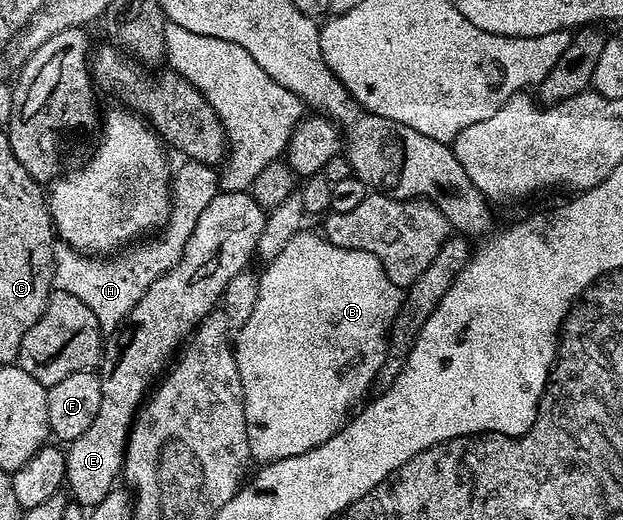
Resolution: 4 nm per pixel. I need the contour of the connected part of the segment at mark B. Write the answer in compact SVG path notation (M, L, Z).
M300 232L289 240L279 255L266 263L267 271L259 278L259 295L253 303L253 316L238 331L239 342L234 343L235 359L241 372L243 399L245 400L245 424L251 445L251 457L259 464L276 462L282 458L297 458L301 452L309 452L325 440L329 440L349 420L343 415L351 406L354 398L359 398L371 384L378 379L379 369L387 358L389 345L389 327L395 320L401 305L401 290L387 275L387 270L379 263L376 254L367 254L363 250L347 250L344 246L335 246L318 233Z

